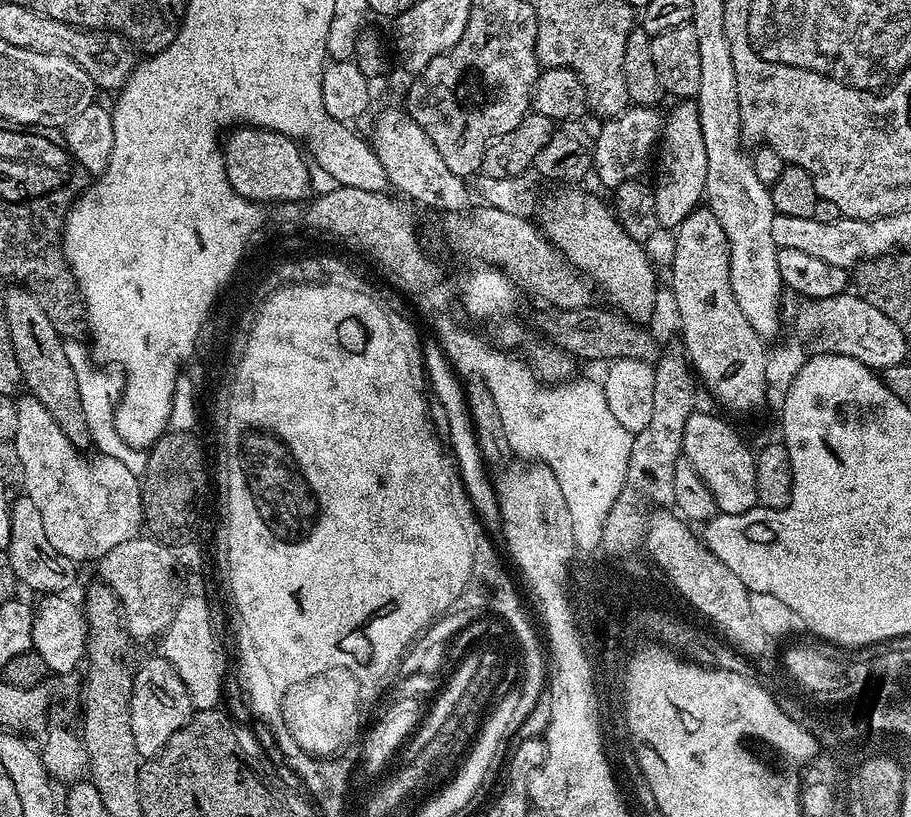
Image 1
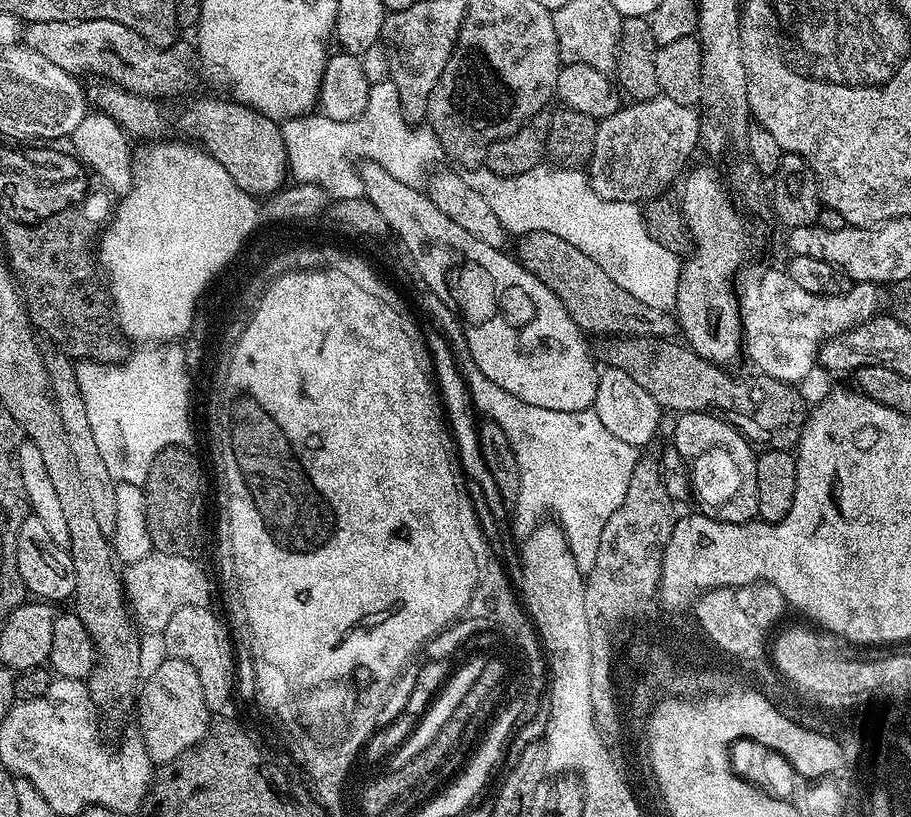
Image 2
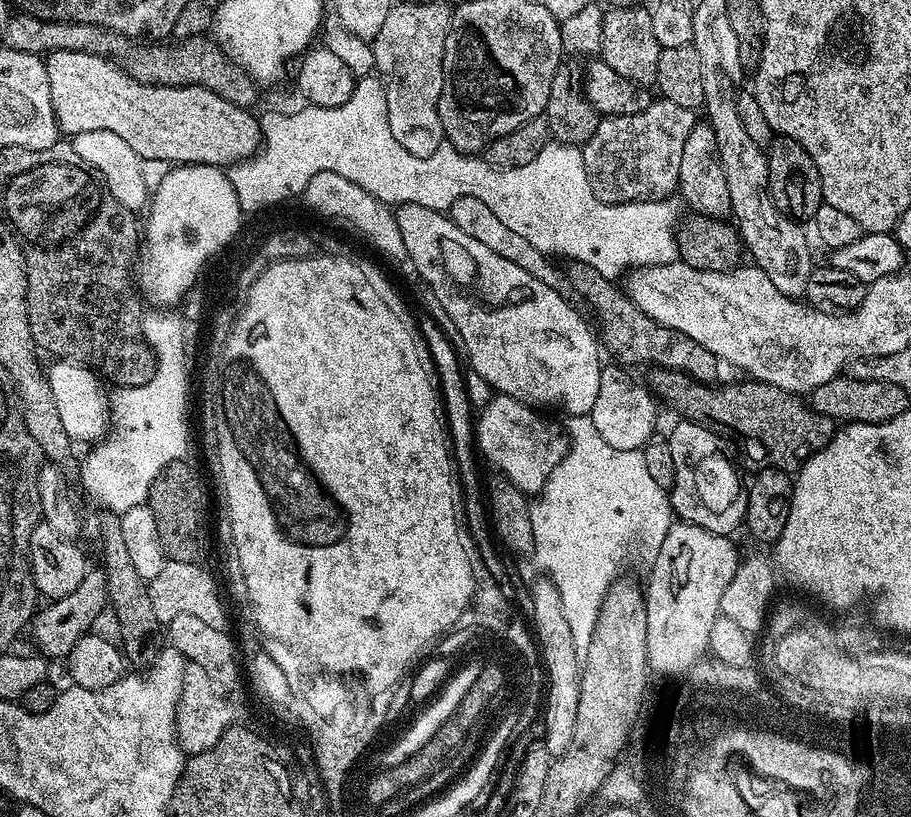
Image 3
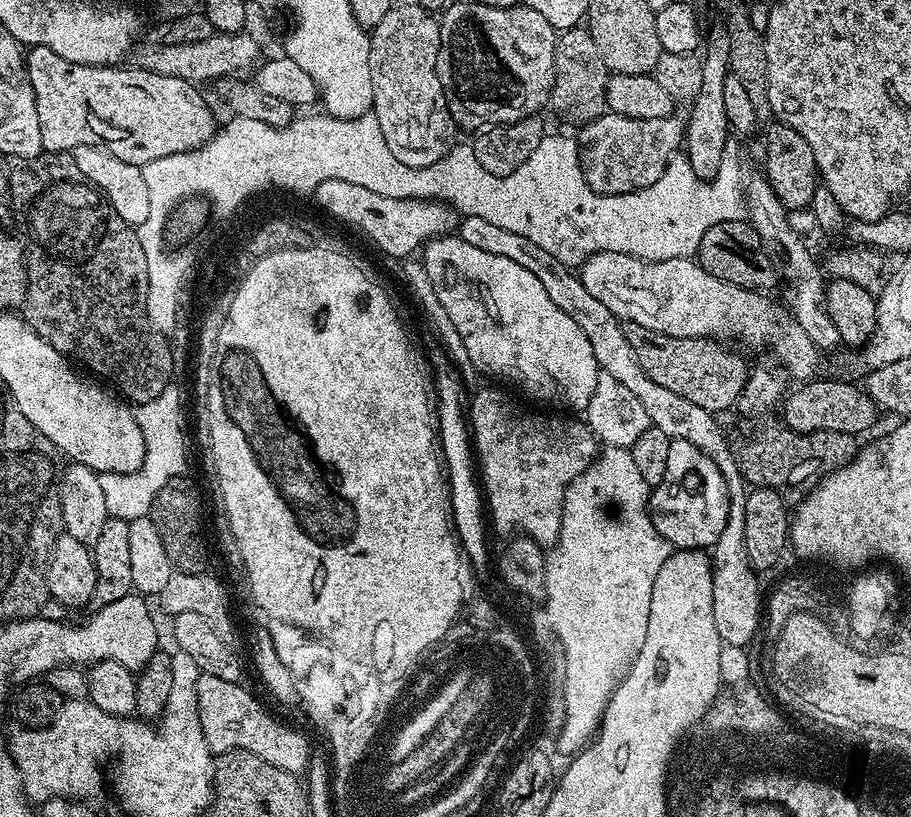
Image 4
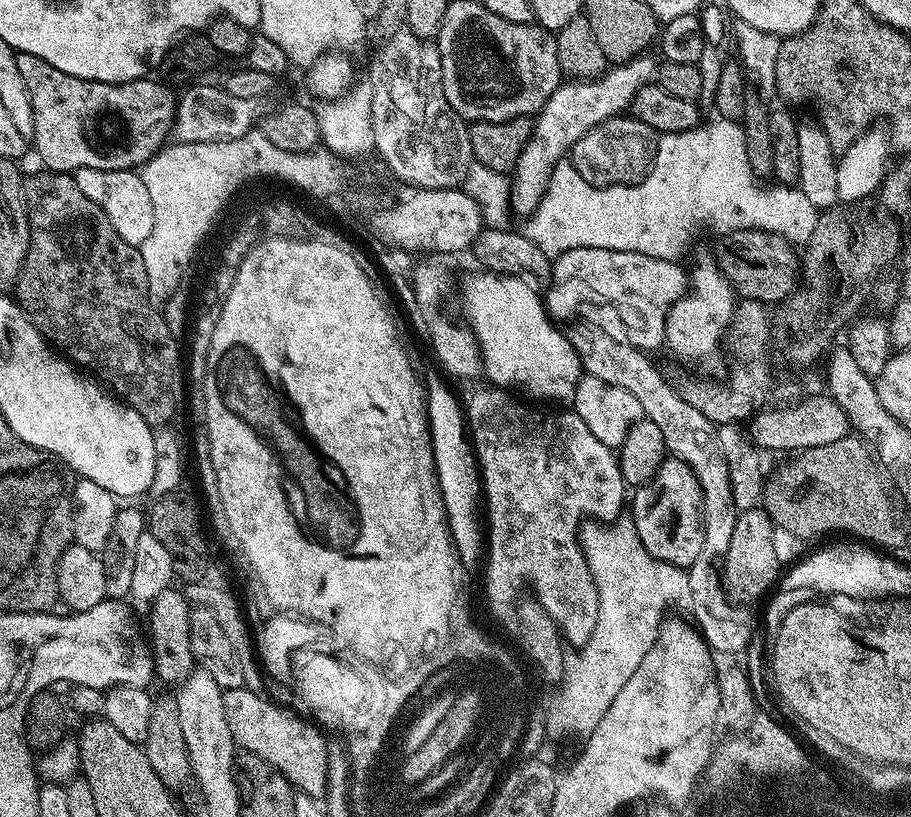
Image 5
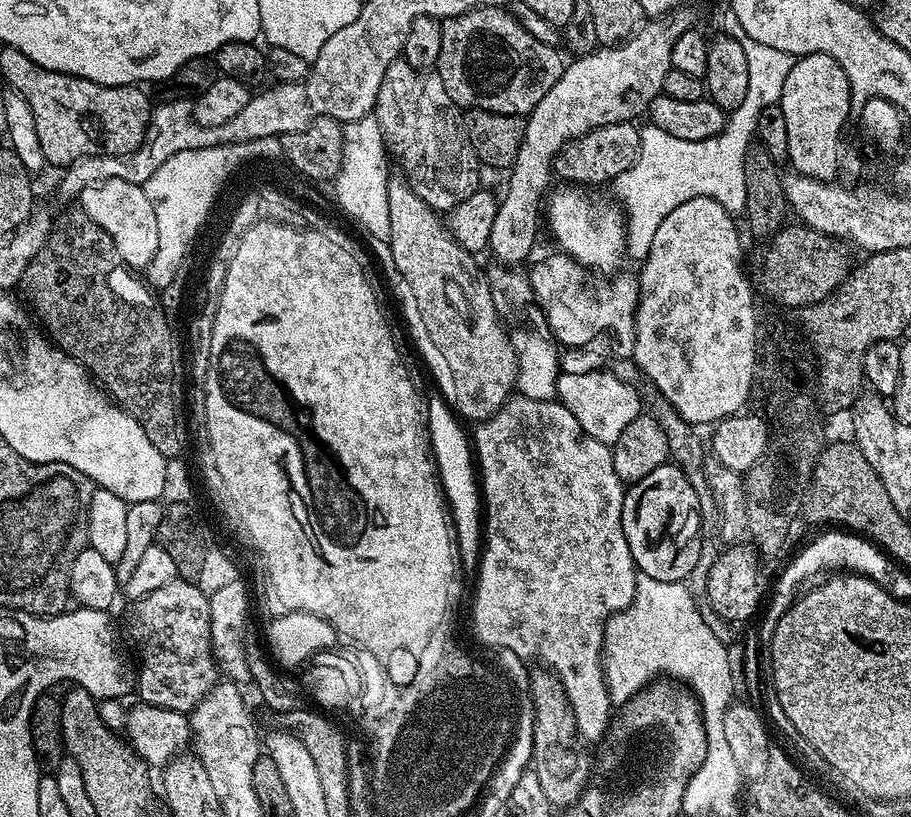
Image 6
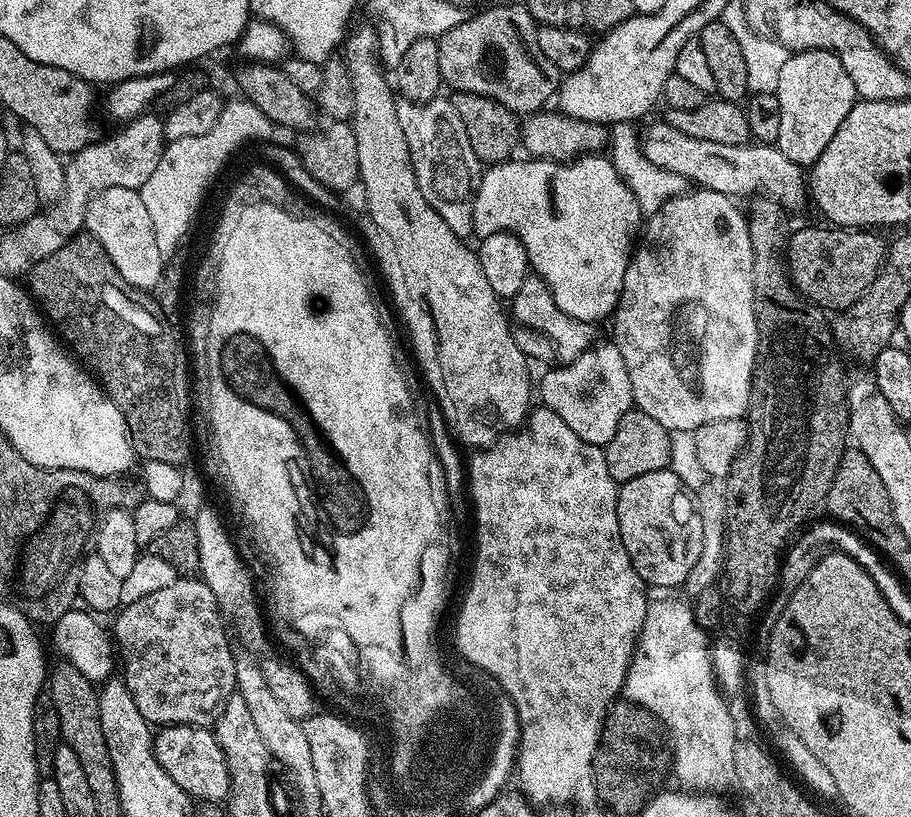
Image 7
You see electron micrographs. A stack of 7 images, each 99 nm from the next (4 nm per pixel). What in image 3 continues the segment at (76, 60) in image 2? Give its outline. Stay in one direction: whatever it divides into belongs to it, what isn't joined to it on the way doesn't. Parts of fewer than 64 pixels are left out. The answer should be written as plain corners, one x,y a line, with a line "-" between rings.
200,35
173,44
173,48
168,49
160,48
164,46
154,46
152,50
138,49
132,56
132,65
127,65
126,71
138,82
166,86
197,84
226,98
226,102
234,102
234,106
246,109
253,107
258,91
256,81
224,55
215,39

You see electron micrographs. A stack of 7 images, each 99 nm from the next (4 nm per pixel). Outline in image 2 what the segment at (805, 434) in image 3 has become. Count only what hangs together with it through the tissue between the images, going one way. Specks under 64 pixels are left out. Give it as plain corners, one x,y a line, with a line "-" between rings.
625,336
609,339
607,367
630,374
630,378
634,378
634,382
638,382
638,386
642,386
642,390
646,390
646,394
650,394
650,398
654,398
654,402
658,402
661,409
668,411
669,408
672,414
708,412
711,416
722,418
726,423
735,426
753,445
764,444
760,446
765,449
795,449
810,411
809,405
804,405
804,396
799,392
801,389
797,385
787,384
778,378
763,374
731,376
721,365
711,364
706,358
699,356
687,343
675,344
676,342
675,339
662,336

